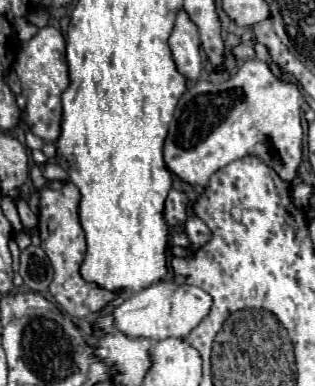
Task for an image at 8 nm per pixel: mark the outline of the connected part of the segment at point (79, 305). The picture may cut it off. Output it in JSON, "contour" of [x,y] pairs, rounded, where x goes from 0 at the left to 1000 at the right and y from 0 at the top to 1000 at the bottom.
{"contour":[[[213,469],[206,484],[187,495],[137,490],[130,495],[130,526],[124,526],[117,593],[130,609],[130,640],[149,655],[149,666],[162,671],[162,687],[175,697],[175,723],[156,744],[168,775],[225,821],[283,821],[283,816],[314,811],[359,775],[371,775],[371,764],[384,764],[384,754],[359,759],[359,754],[321,749],[302,733],[276,733],[251,707],[251,692],[257,692],[263,666],[270,666],[270,640],[276,640],[270,635],[270,604],[263,604],[257,578],[251,578],[251,521],[257,521],[257,500],[225,469]]]}

